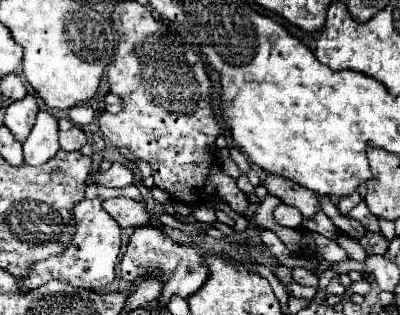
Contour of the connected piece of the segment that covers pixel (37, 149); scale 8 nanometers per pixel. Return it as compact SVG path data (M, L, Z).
M41 110L37 114L35 126L29 132L27 140L23 142L23 154L25 162L29 166L39 166L51 160L59 150L57 142L57 118L51 116L49 112Z

